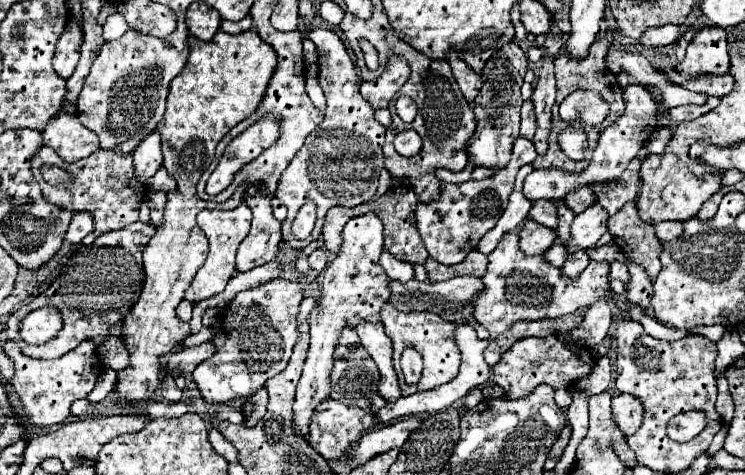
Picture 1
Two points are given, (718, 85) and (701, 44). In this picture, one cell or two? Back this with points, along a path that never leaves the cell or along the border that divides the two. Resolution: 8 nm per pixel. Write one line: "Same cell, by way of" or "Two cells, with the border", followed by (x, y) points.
Two cells, with the border (683, 79), (691, 79), (702, 75), (722, 76), (729, 73)

